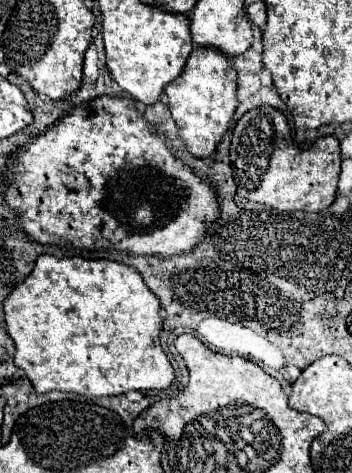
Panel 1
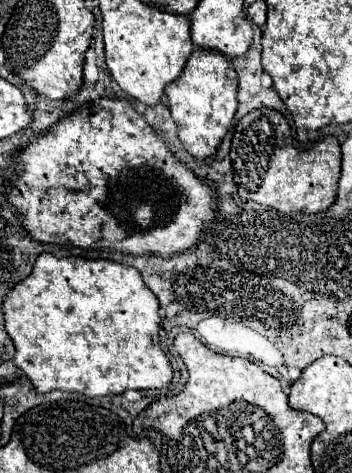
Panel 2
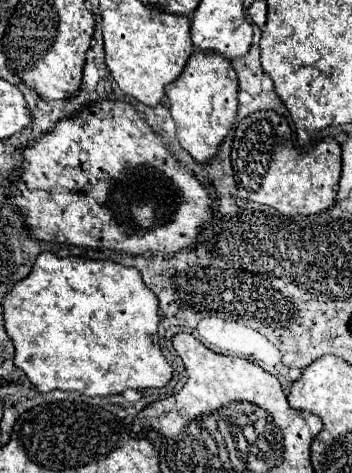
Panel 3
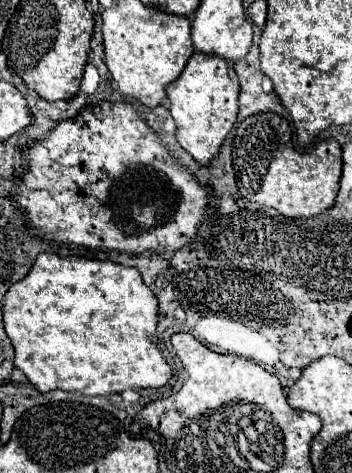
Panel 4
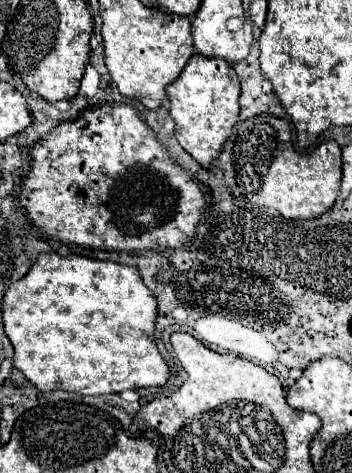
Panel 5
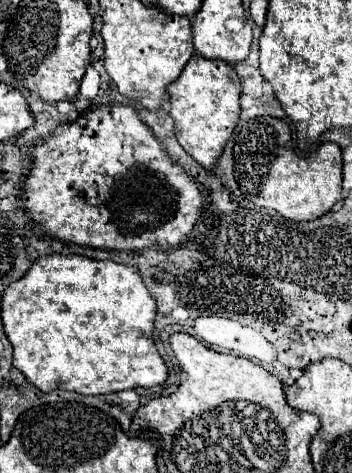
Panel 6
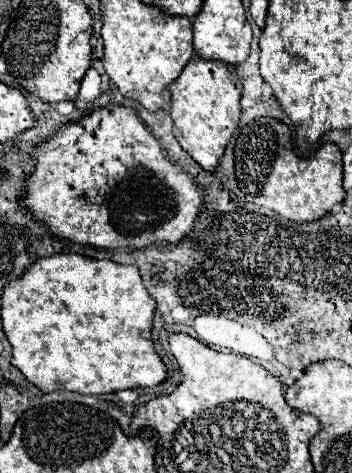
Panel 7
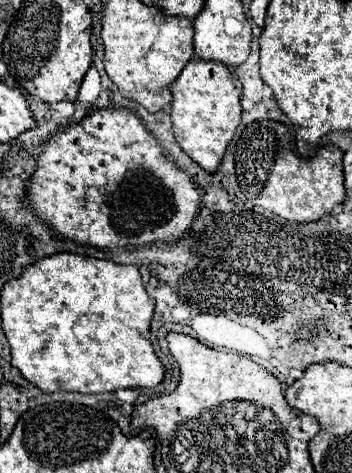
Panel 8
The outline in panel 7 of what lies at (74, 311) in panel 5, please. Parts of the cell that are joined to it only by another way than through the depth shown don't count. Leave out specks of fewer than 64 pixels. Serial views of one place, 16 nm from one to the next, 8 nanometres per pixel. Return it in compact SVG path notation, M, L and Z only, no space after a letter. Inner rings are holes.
M52 254L36 260L22 278L10 282L4 292L2 292L2 324L4 324L4 334L12 344L12 366L16 366L28 382L32 382L36 388L42 392L54 392L54 390L70 390L78 394L110 394L126 388L150 388L158 386L166 380L166 366L162 358L158 356L154 342L152 342L152 320L156 312L156 302L148 294L148 290L142 284L140 272L136 266L122 266L110 260L94 260L86 258L80 254Z

